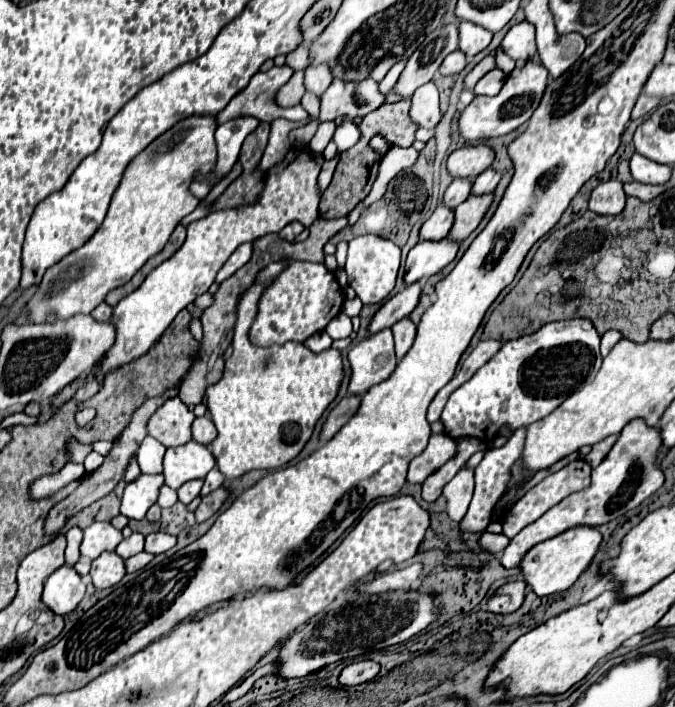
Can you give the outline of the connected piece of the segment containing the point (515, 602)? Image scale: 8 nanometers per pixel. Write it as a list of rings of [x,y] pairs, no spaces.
[[[522,581],[502,585],[490,597],[488,611],[492,611],[492,613],[512,613],[512,611],[516,611],[524,601],[524,591],[526,591],[526,585]]]

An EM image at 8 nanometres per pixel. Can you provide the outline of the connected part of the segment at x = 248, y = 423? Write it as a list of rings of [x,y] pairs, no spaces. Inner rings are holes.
[[[268,279],[262,285],[248,287],[236,305],[236,327],[234,327],[234,353],[226,359],[224,375],[218,383],[208,387],[206,401],[210,417],[218,429],[218,437],[210,443],[210,451],[216,457],[218,469],[228,477],[236,479],[250,469],[276,469],[292,461],[306,441],[310,439],[316,421],[322,417],[326,407],[334,401],[340,381],[342,381],[342,355],[338,349],[326,349],[320,353],[312,353],[304,343],[284,343],[274,347],[254,347],[248,341],[248,332],[256,317],[256,303],[270,283]]]

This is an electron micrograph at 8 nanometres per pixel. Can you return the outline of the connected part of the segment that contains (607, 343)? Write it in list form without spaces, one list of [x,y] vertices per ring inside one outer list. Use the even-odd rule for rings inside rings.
[[[610,330],[601,337],[600,352],[604,357],[607,356],[611,348],[623,337],[623,335],[616,331]]]

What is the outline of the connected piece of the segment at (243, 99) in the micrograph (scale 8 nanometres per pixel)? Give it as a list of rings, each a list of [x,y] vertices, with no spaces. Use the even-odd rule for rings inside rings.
[[[288,65],[284,67],[272,67],[268,71],[258,71],[252,75],[250,83],[230,99],[230,103],[216,115],[216,123],[226,123],[240,115],[252,115],[260,121],[274,121],[276,117],[286,117],[290,121],[304,121],[308,119],[308,111],[300,105],[292,107],[292,111],[282,109],[276,103],[278,89],[292,77],[292,69]]]

